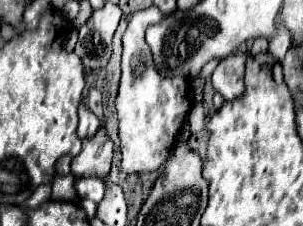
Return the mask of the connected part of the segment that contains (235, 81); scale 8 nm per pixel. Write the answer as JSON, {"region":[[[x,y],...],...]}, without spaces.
{"region":[[[235,52],[215,68],[211,76],[213,90],[225,100],[233,100],[243,94],[243,70],[245,70],[247,52]]]}

